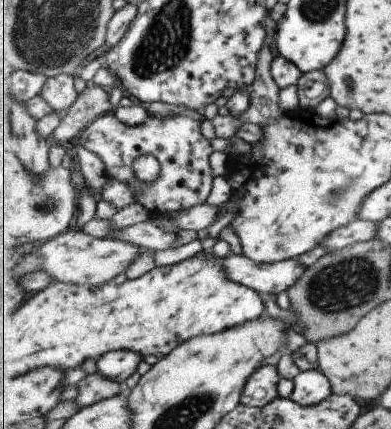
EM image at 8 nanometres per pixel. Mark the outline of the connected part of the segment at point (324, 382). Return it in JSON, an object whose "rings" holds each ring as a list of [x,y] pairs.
{"rings":[[[319,369],[301,371],[294,379],[291,399],[299,404],[313,406],[328,399],[333,394],[332,384]]]}

